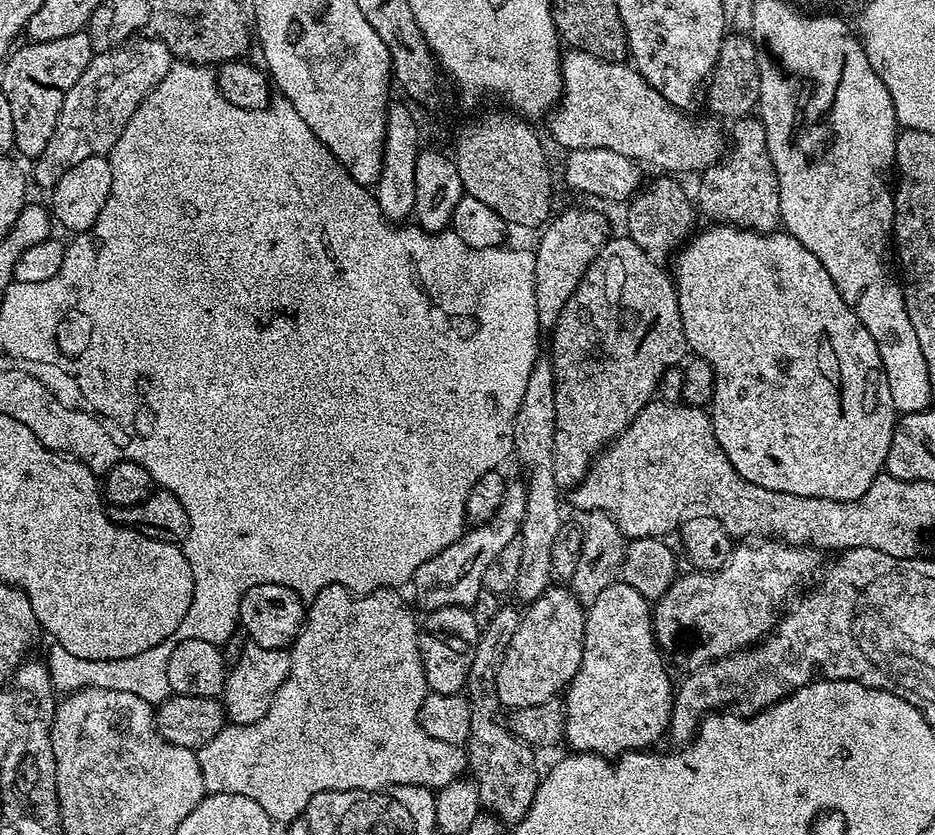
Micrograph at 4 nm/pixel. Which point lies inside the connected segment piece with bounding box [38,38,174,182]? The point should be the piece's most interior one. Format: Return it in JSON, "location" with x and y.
{"location":[99,106]}

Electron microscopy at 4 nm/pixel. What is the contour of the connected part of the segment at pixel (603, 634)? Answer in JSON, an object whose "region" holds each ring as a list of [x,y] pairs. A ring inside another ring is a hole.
{"region":[[[623,582],[606,586],[606,590],[602,590],[602,594],[598,594],[598,598],[594,598],[594,602],[587,605],[584,618],[584,649],[582,650],[582,662],[580,663],[578,674],[574,674],[574,678],[570,681],[562,696],[562,703],[564,705],[564,740],[566,744],[569,744],[569,749],[571,749],[572,752],[593,752],[595,756],[615,758],[621,756],[623,752],[638,752],[651,749],[653,746],[656,746],[652,744],[658,743],[663,736],[665,739],[672,722],[674,683],[672,684],[671,678],[668,677],[669,665],[666,663],[665,657],[660,651],[660,645],[656,643],[656,635],[652,633],[652,614],[653,609],[650,607],[650,602],[646,597],[642,594],[638,594],[638,590],[634,590],[634,586]]]}

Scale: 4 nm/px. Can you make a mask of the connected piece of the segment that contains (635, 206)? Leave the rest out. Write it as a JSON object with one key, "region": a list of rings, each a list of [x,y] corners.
{"region":[[[660,174],[657,177],[657,180],[652,180],[649,184],[647,181],[640,191],[627,201],[628,229],[626,229],[626,235],[644,251],[646,258],[664,266],[667,265],[668,259],[669,263],[674,254],[679,253],[680,249],[688,243],[697,227],[695,224],[698,212],[689,193],[687,196],[683,186],[676,181],[679,179],[668,174]]]}

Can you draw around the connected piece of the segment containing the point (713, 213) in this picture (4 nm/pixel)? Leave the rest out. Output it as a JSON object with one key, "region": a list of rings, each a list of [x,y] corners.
{"region":[[[749,114],[733,119],[730,147],[725,151],[717,164],[711,164],[699,173],[700,185],[694,192],[694,200],[699,211],[709,216],[709,221],[716,224],[729,224],[732,228],[742,228],[746,232],[775,232],[781,227],[780,195],[778,194],[778,178],[774,170],[774,162],[770,158],[770,150],[766,146],[766,126],[755,115]]]}

